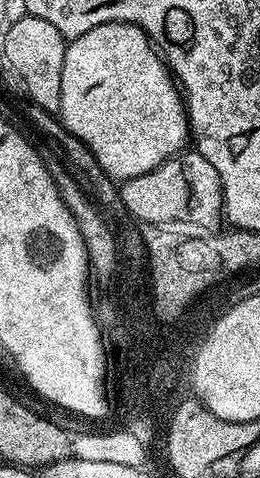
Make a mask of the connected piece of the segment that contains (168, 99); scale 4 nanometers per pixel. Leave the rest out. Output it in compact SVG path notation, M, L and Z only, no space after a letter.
M123 22L95 26L95 30L87 30L87 34L72 37L65 46L59 120L66 132L90 148L99 165L117 182L155 170L178 155L191 136L182 89L168 63L157 57L156 50L154 41L145 35L143 29Z

